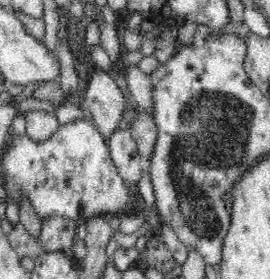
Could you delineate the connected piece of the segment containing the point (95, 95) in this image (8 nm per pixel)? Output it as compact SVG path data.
M100 67L93 72L87 83L84 101L94 117L96 128L108 141L115 129L121 126L120 121L127 107L126 98L109 72Z

